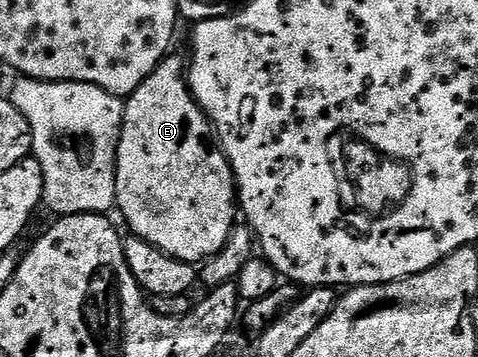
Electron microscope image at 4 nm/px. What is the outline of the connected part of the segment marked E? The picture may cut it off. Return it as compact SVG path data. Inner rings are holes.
M168 56L159 63L154 71L146 80L138 86L125 99L123 107L123 125L119 128L119 137L115 147L115 206L117 210L123 213L123 218L127 221L127 226L134 237L145 240L149 244L153 244L161 252L165 252L169 256L173 256L182 262L190 262L192 264L202 264L216 254L221 247L227 242L227 237L231 231L231 227L237 221L237 195L235 192L235 177L231 171L231 166L227 162L222 149L213 141L213 127L211 119L207 117L207 113L199 107L195 97L191 94L191 87L187 84L187 76L185 73L185 62L174 56Z

